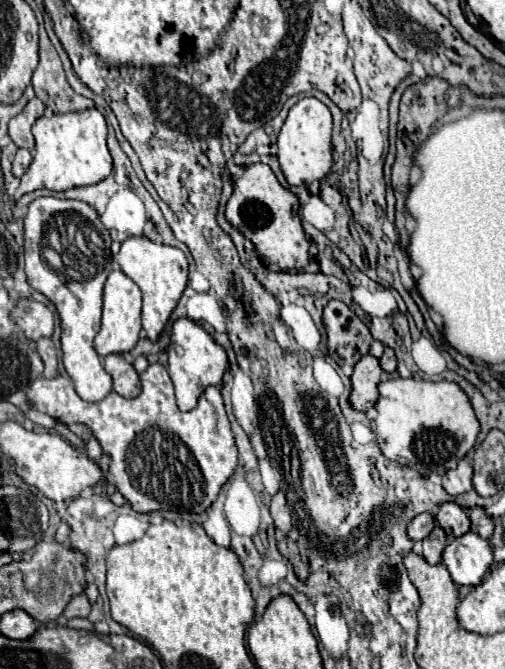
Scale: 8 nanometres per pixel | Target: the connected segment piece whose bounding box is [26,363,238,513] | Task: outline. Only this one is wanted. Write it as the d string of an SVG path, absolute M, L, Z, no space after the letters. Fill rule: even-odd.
M156 363L150 365L142 375L142 393L134 399L126 399L118 393L110 393L100 403L86 403L74 391L72 379L68 375L44 377L40 375L32 385L28 385L28 407L48 413L60 423L84 423L94 431L94 437L100 441L104 453L112 457L108 469L108 483L114 483L118 491L128 499L134 511L138 513L152 513L152 511L186 511L186 513L202 513L206 511L218 497L222 485L230 479L230 475L238 467L238 453L234 435L230 429L230 421L224 411L220 387L206 387L198 399L198 405L190 411L180 411L174 397L174 387L168 377L164 365Z

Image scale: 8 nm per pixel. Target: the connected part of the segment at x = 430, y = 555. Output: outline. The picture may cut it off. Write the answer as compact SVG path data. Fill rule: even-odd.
M436 525L436 529L424 539L424 549L422 549L422 557L436 565L436 563L442 563L442 551L444 551L444 545L448 543L448 535L444 533L444 529L440 529Z

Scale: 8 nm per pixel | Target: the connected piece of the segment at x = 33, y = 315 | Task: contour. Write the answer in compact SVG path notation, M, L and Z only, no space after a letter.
M22 299L12 311L12 319L22 327L28 339L38 341L40 337L52 337L54 315L52 311L34 299Z

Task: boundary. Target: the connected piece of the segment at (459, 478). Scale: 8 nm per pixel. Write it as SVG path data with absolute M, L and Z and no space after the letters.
M462 459L456 469L448 471L442 477L442 487L454 497L472 491L472 465L466 459Z

